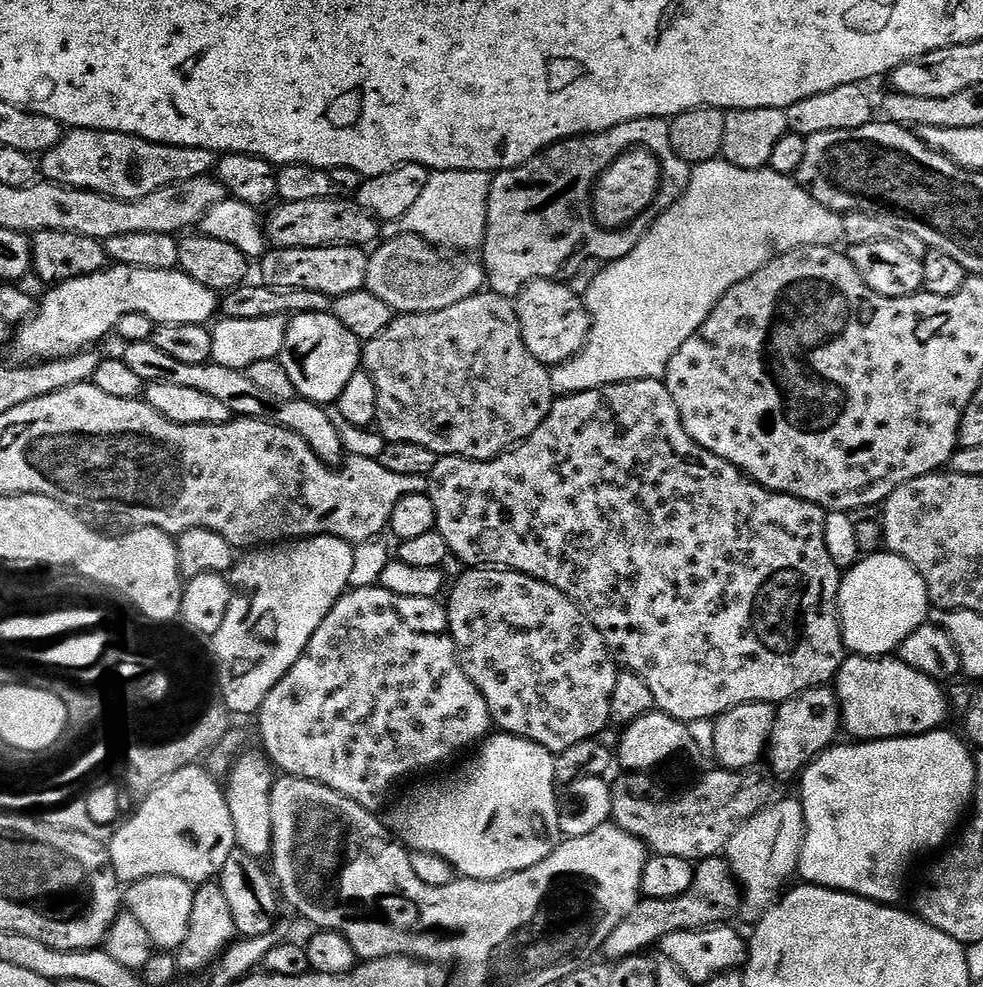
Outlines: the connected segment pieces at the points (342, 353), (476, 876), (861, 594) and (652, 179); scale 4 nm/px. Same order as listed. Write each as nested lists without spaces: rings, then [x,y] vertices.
[[[311,312],[291,317],[279,357],[290,382],[294,382],[297,397],[315,404],[332,406],[346,390],[346,382],[362,368],[362,342],[338,318],[326,312]]]
[[[492,734],[487,737],[479,745],[480,757],[472,760],[457,776],[452,776],[449,780],[436,780],[433,784],[424,784],[396,813],[392,816],[391,827],[400,831],[399,839],[412,852],[425,852],[426,854],[438,854],[442,858],[446,858],[446,862],[450,862],[450,866],[461,877],[470,880],[497,880],[503,876],[509,876],[515,872],[526,870],[530,866],[534,866],[538,862],[542,862],[542,858],[546,858],[552,853],[554,847],[554,839],[558,832],[557,825],[560,823],[560,805],[558,803],[558,785],[556,782],[556,756],[551,752],[547,752],[542,746],[538,746],[534,742],[530,742],[521,736],[510,736],[507,734]]]
[[[881,550],[865,555],[856,561],[853,568],[847,569],[841,575],[840,589],[838,590],[838,610],[840,611],[840,629],[842,630],[842,638],[844,639],[845,649],[853,656],[892,656],[899,649],[902,642],[906,642],[906,638],[910,638],[910,634],[914,634],[914,630],[918,630],[929,619],[930,601],[928,599],[928,591],[926,590],[926,582],[922,582],[922,574],[918,574],[918,570],[914,570],[914,566],[910,566],[910,562],[906,562],[906,558],[895,556],[892,552]]]
[[[632,149],[624,152],[599,177],[593,189],[593,212],[596,220],[609,230],[618,230],[631,225],[644,210],[651,207],[660,190],[663,181],[663,169],[656,160],[656,156],[644,149]]]

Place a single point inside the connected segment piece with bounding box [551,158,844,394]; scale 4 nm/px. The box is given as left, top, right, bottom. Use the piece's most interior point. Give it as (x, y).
(728, 223)

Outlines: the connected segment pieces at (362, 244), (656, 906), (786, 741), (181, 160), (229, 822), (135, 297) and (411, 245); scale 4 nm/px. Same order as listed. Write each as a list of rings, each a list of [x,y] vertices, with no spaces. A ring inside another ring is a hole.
[[[309,198],[306,202],[280,202],[272,210],[266,216],[268,243],[272,248],[367,249],[368,244],[375,245],[382,236],[381,221],[352,198]]]
[[[712,856],[709,860],[701,860],[696,864],[694,882],[686,894],[678,898],[658,898],[657,900],[641,899],[639,904],[626,914],[626,918],[606,938],[602,949],[605,961],[615,962],[631,956],[647,953],[647,948],[655,949],[666,934],[678,934],[682,930],[702,930],[715,928],[729,923],[732,915],[742,908],[742,893],[727,859]]]
[[[831,687],[808,688],[799,692],[776,709],[774,730],[768,739],[767,767],[780,778],[799,777],[817,756],[837,743],[836,735],[841,735],[841,732],[840,703]]]
[[[73,128],[61,135],[58,146],[43,153],[39,161],[40,171],[45,181],[62,184],[66,188],[81,188],[87,192],[97,192],[115,200],[137,200],[146,198],[146,194],[154,194],[154,190],[162,190],[171,184],[177,184],[190,178],[207,176],[218,163],[217,153],[205,148],[179,148],[173,144],[151,144],[130,134],[121,132],[99,132],[93,128]]]
[[[199,763],[180,767],[173,776],[156,785],[139,808],[117,827],[111,840],[107,841],[110,862],[116,876],[125,885],[138,882],[142,878],[173,876],[199,886],[219,877],[226,866],[226,858],[237,851],[234,834],[234,818],[230,818],[230,806],[225,789]]]
[[[117,264],[103,272],[67,280],[45,292],[35,316],[15,329],[10,349],[20,359],[17,361],[47,362],[89,351],[99,340],[111,332],[113,335],[126,314],[146,314],[157,326],[207,325],[218,316],[217,293],[179,270],[146,270]]]
[[[406,235],[384,240],[376,250],[368,258],[366,288],[378,294],[378,298],[382,298],[393,313],[446,310],[446,306],[466,302],[466,298],[485,291],[484,265],[477,257],[476,260],[472,257],[475,255],[445,254],[437,245],[423,240],[421,236]]]

